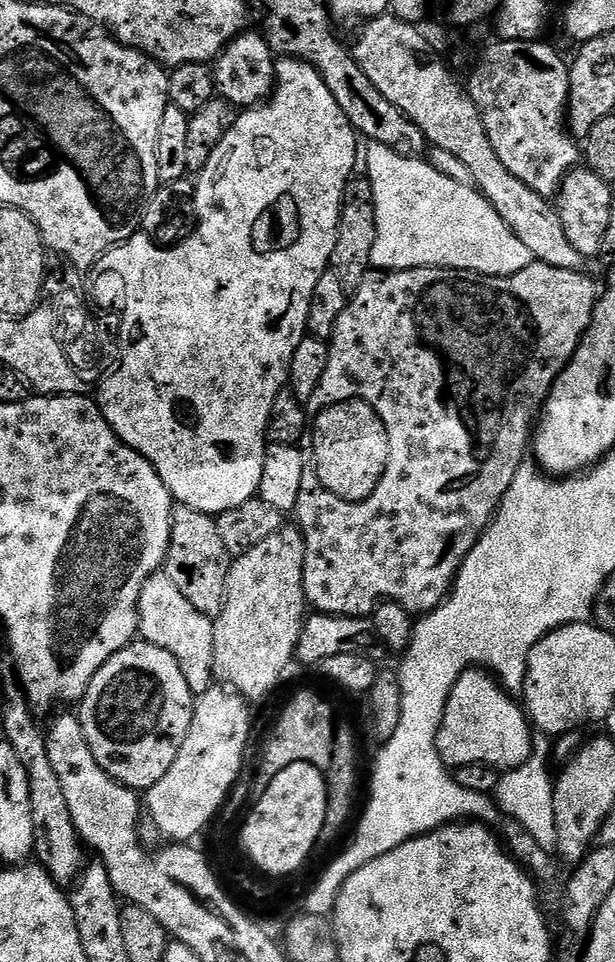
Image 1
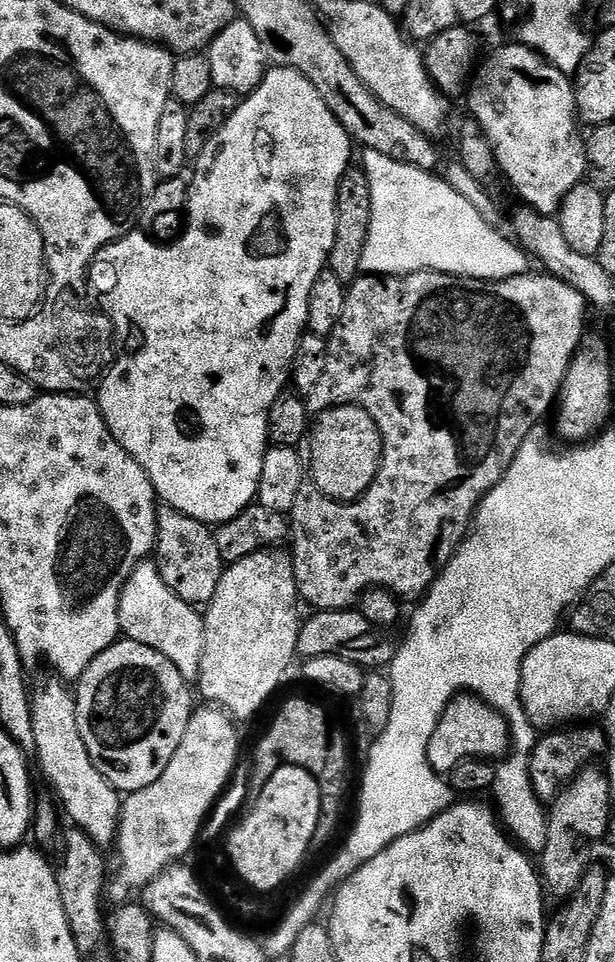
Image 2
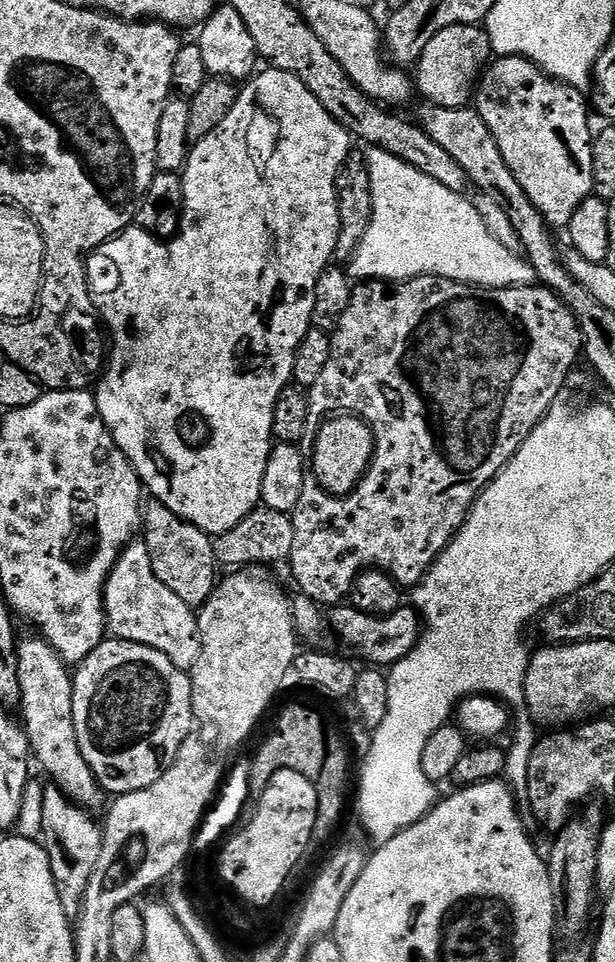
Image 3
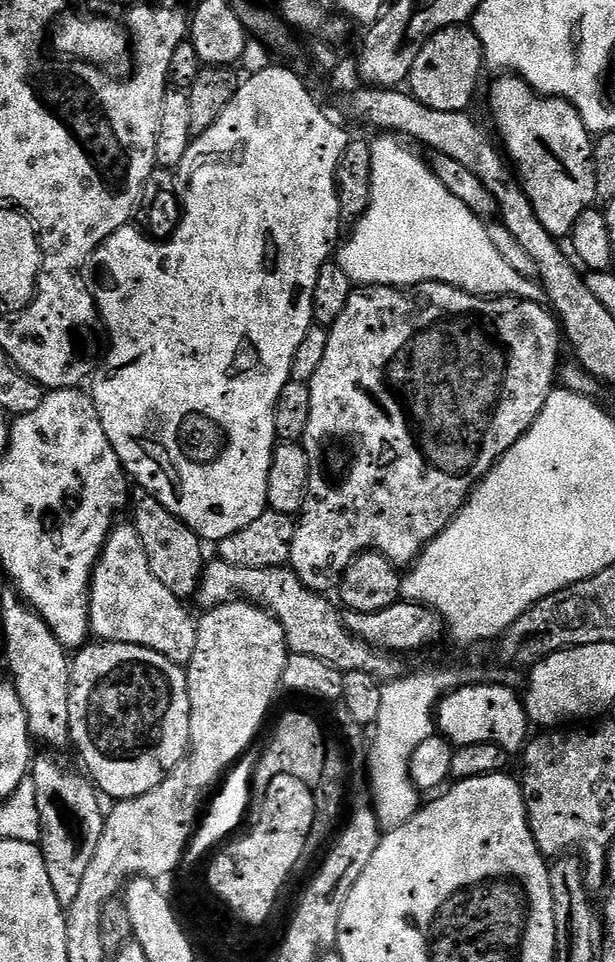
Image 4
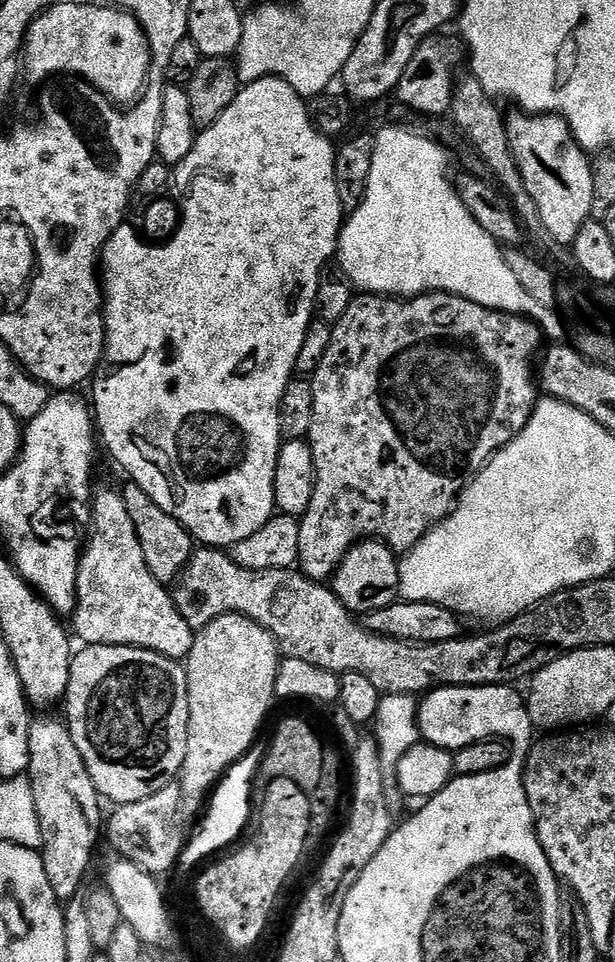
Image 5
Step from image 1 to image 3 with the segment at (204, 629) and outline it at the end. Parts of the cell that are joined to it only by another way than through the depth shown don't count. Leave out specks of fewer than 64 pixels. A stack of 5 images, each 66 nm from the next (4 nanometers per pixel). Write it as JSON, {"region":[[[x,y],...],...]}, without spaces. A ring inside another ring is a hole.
{"region":[[[144,543],[129,544],[114,566],[114,570],[109,574],[108,585],[104,587],[104,614],[107,631],[115,639],[129,640],[138,642],[142,646],[150,646],[154,650],[166,654],[166,658],[170,658],[170,662],[174,662],[174,666],[185,670],[191,670],[194,662],[198,662],[200,626],[197,613],[190,606],[186,606],[186,602],[182,602],[182,598],[178,598],[178,594],[174,594],[174,590],[166,590],[166,586],[162,586],[162,582],[158,582],[158,578],[154,574],[154,566],[150,562],[150,550]]]}

